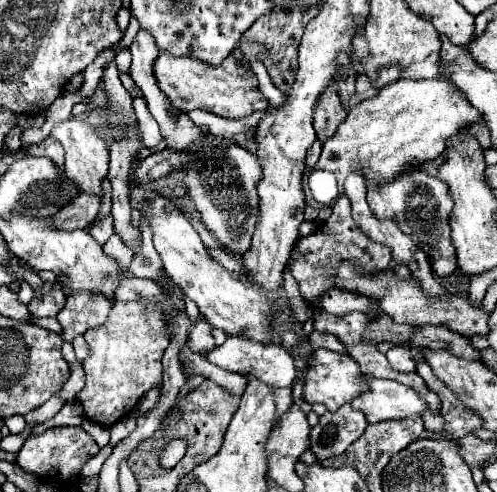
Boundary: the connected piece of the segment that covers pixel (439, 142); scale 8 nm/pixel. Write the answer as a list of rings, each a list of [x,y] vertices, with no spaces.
[[[445,64],[441,66],[439,80],[395,80],[395,82],[387,84],[385,88],[381,88],[373,98],[367,98],[367,100],[359,102],[357,106],[353,106],[349,110],[347,118],[337,128],[337,134],[333,138],[329,138],[329,142],[323,144],[319,162],[315,168],[306,171],[307,174],[303,176],[302,186],[306,203],[313,208],[325,206],[313,198],[313,192],[309,188],[307,180],[309,180],[309,172],[313,172],[313,170],[333,172],[339,180],[339,186],[343,186],[345,178],[353,170],[361,170],[363,176],[373,174],[373,178],[397,178],[397,174],[401,170],[405,170],[405,166],[415,168],[417,162],[429,162],[429,160],[437,158],[443,152],[447,138],[457,134],[465,122],[477,122],[479,118],[481,118],[481,114],[473,106],[469,106],[465,96],[455,88],[451,74],[449,74],[449,66],[445,66]]]

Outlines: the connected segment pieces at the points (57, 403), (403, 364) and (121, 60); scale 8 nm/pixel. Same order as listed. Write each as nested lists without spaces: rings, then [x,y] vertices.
[[[53,394],[53,398],[49,398],[43,406],[39,406],[39,408],[33,410],[31,414],[27,414],[25,420],[27,420],[27,422],[37,422],[37,424],[41,424],[41,422],[45,422],[45,420],[51,420],[61,408],[63,408],[63,400],[61,400],[57,394]]]
[[[397,344],[397,346],[389,348],[387,360],[399,372],[413,372],[415,370],[415,360],[411,356],[411,346],[407,346],[407,344]]]
[[[119,50],[115,56],[117,62],[117,70],[119,74],[129,74],[129,66],[131,66],[131,52],[129,50]]]

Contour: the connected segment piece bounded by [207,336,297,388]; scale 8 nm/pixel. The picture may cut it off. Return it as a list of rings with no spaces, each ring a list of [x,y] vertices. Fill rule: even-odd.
[[[229,336],[223,346],[215,348],[207,354],[207,360],[229,372],[257,374],[257,378],[261,378],[261,382],[267,382],[269,386],[275,386],[275,388],[289,388],[297,376],[293,358],[285,350],[281,350],[281,346],[265,346],[261,342],[249,342],[249,338]]]

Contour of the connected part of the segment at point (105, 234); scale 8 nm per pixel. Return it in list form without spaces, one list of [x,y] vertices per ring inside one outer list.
[[[105,216],[105,218],[101,218],[99,222],[95,222],[95,224],[91,226],[89,234],[91,234],[99,244],[105,244],[105,242],[111,238],[111,234],[113,234],[111,218],[109,218],[109,216]]]

